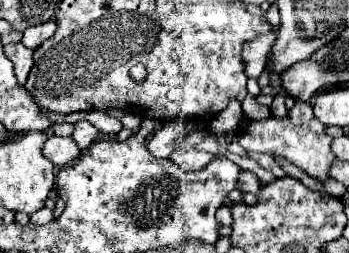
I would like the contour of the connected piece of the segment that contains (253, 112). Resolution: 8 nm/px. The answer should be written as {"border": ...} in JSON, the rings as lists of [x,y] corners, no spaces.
{"border":[[[247,94],[242,102],[242,110],[246,118],[251,118],[251,120],[265,119],[270,116],[269,107],[258,104],[256,97],[251,94]]]}

